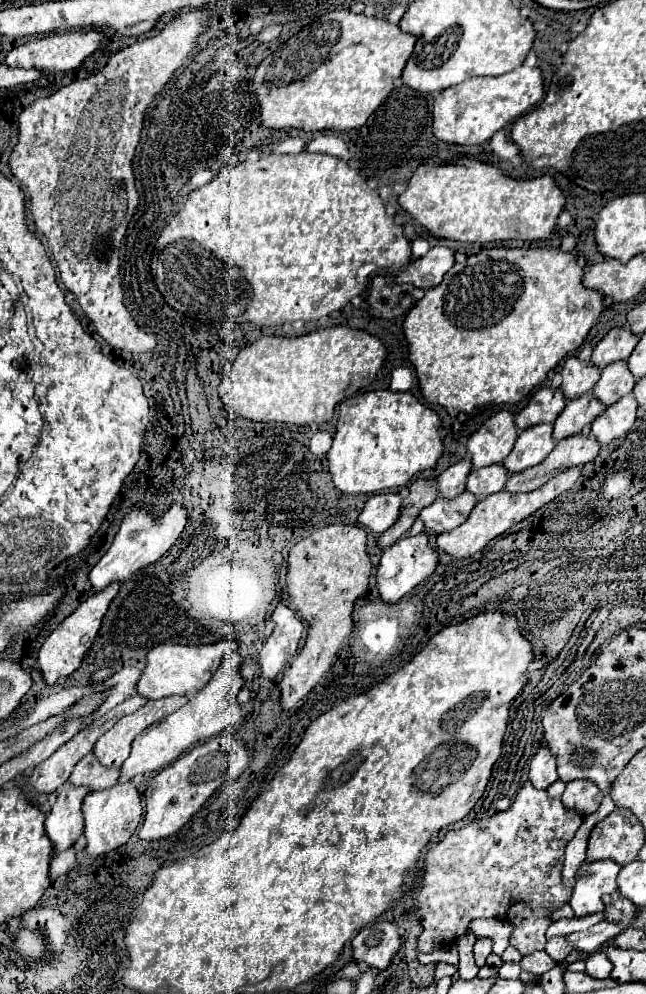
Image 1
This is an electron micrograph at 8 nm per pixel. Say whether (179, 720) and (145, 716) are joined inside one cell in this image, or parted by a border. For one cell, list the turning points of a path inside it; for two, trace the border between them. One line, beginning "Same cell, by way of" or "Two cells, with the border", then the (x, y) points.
Two cells, with the border (130, 753), (131, 744), (144, 729), (164, 720), (168, 715), (183, 707), (189, 701), (189, 698)

